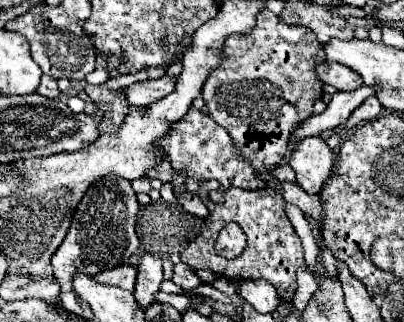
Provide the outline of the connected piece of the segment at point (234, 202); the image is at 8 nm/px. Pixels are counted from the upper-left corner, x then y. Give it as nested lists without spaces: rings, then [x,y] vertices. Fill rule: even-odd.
[[[202,181],[198,189],[198,197],[208,205],[208,217],[204,219],[206,223],[202,225],[200,233],[196,235],[194,241],[188,243],[188,247],[182,251],[180,259],[186,265],[192,265],[194,269],[208,269],[216,273],[218,277],[226,277],[230,281],[246,281],[246,279],[266,279],[270,281],[280,299],[292,301],[292,295],[296,293],[296,271],[304,269],[304,255],[302,255],[302,243],[300,237],[296,235],[292,223],[284,217],[284,199],[278,191],[264,187],[264,189],[226,189],[226,203],[224,205],[214,205],[208,201],[208,191],[218,189],[216,181]],[[224,223],[238,223],[246,237],[246,249],[242,251],[240,257],[236,259],[224,259],[214,253],[214,241],[220,233],[220,227]]]

